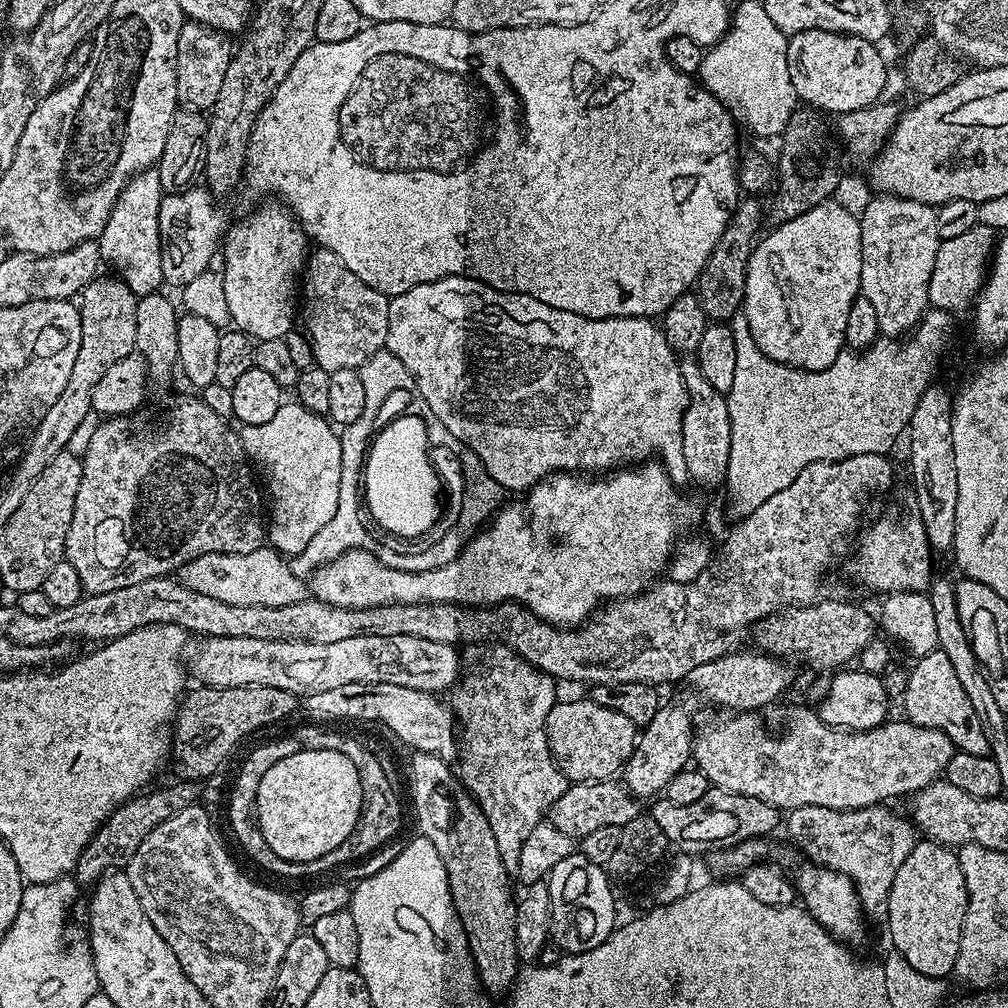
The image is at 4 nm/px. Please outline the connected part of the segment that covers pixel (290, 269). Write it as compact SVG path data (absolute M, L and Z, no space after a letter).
M264 204L245 220L238 221L233 228L231 225L222 240L222 275L226 286L226 303L230 306L230 321L235 331L246 333L256 342L270 338L283 340L293 331L295 324L292 323L298 320L298 285L310 251L310 241L300 227L300 221L287 207L276 204Z

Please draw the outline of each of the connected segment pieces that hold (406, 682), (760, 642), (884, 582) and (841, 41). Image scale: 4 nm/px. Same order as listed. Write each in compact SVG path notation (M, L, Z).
M210 636L199 641L196 653L192 656L190 672L197 676L201 685L209 688L249 688L250 686L274 686L278 690L296 693L297 697L304 698L313 692L334 690L337 686L350 686L351 684L393 684L394 686L410 686L410 690L422 690L433 694L444 694L455 685L462 672L462 656L451 644L430 642L426 638L410 638L409 636L359 636L358 638L345 638L342 642L298 642L297 640L283 640L270 642L266 638L230 638L229 636Z
M824 599L786 608L761 620L754 629L755 647L769 656L781 658L793 656L794 659L809 664L816 674L828 674L851 665L848 663L851 660L853 663L859 657L860 651L870 641L877 639L877 621L873 613L871 616L866 609L859 608L848 600Z
M908 510L905 516L884 516L873 528L866 528L859 533L860 545L854 548L856 561L852 564L853 578L879 594L927 592L934 579L934 549L926 538L926 526L922 526L922 518L915 511Z
M802 30L788 36L788 69L797 97L821 113L843 114L869 108L881 99L888 84L888 68L875 43L830 30Z

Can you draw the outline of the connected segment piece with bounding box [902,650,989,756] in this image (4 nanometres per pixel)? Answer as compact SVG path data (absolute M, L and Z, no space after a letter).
M934 651L915 661L912 673L907 673L902 699L904 699L903 715L913 724L923 728L942 730L946 738L950 738L953 749L966 754L989 755L988 739L984 733L978 714L974 714L974 706L970 706L970 698L966 698L966 690L954 675L954 665L942 651Z

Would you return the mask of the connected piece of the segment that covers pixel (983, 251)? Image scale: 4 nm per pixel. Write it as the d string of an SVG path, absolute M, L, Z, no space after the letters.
M976 223L966 234L940 241L934 258L934 270L928 283L928 302L931 307L959 314L963 308L971 309L988 279L992 253L996 250L998 232L988 225Z

